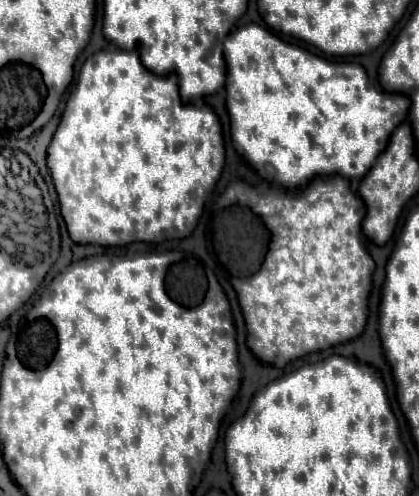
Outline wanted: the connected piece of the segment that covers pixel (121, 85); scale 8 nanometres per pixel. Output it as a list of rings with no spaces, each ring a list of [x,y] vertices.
[[[100,50],[96,54],[92,54],[84,66],[80,68],[78,74],[78,82],[76,88],[72,92],[72,96],[66,102],[66,110],[62,114],[60,126],[54,132],[54,138],[48,146],[48,156],[46,156],[46,164],[48,170],[52,174],[52,182],[58,194],[58,202],[60,202],[60,214],[66,222],[68,228],[68,236],[72,238],[74,244],[98,244],[98,246],[126,246],[132,242],[164,242],[164,240],[174,240],[174,238],[186,238],[190,236],[190,232],[194,230],[202,208],[204,208],[204,200],[206,194],[212,190],[212,186],[216,184],[216,180],[220,178],[222,166],[224,166],[224,140],[222,140],[222,128],[220,122],[216,118],[216,114],[208,108],[196,108],[192,104],[182,104],[180,94],[178,94],[178,82],[176,76],[156,76],[152,72],[148,72],[138,54],[136,52],[122,52],[122,50]]]

